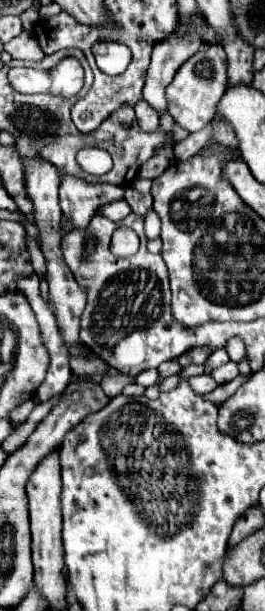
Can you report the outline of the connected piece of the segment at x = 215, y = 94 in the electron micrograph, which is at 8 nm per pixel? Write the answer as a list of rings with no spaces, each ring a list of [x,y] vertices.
[[[202,45],[202,51],[194,57],[190,57],[174,75],[172,83],[166,87],[166,101],[168,101],[168,111],[174,117],[174,121],[192,131],[200,131],[214,115],[214,107],[224,95],[228,87],[228,61],[226,53],[218,45]]]

